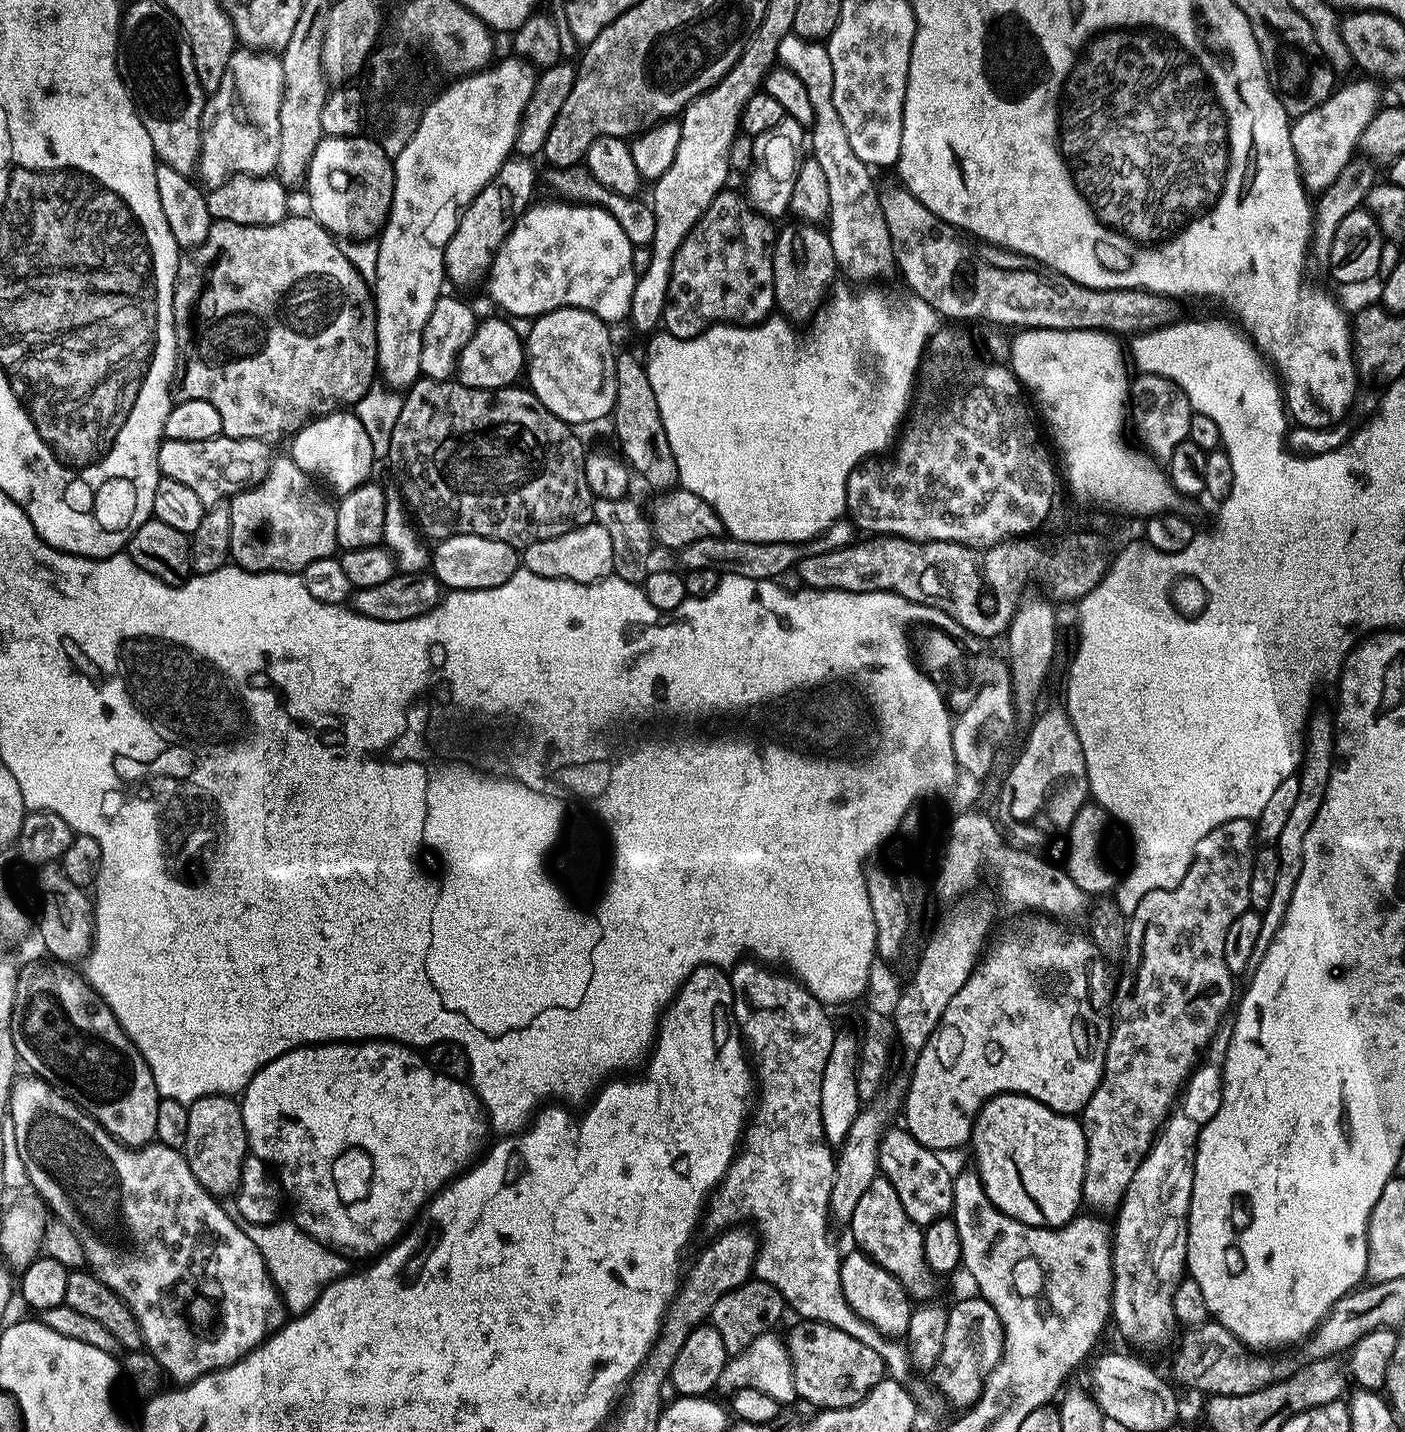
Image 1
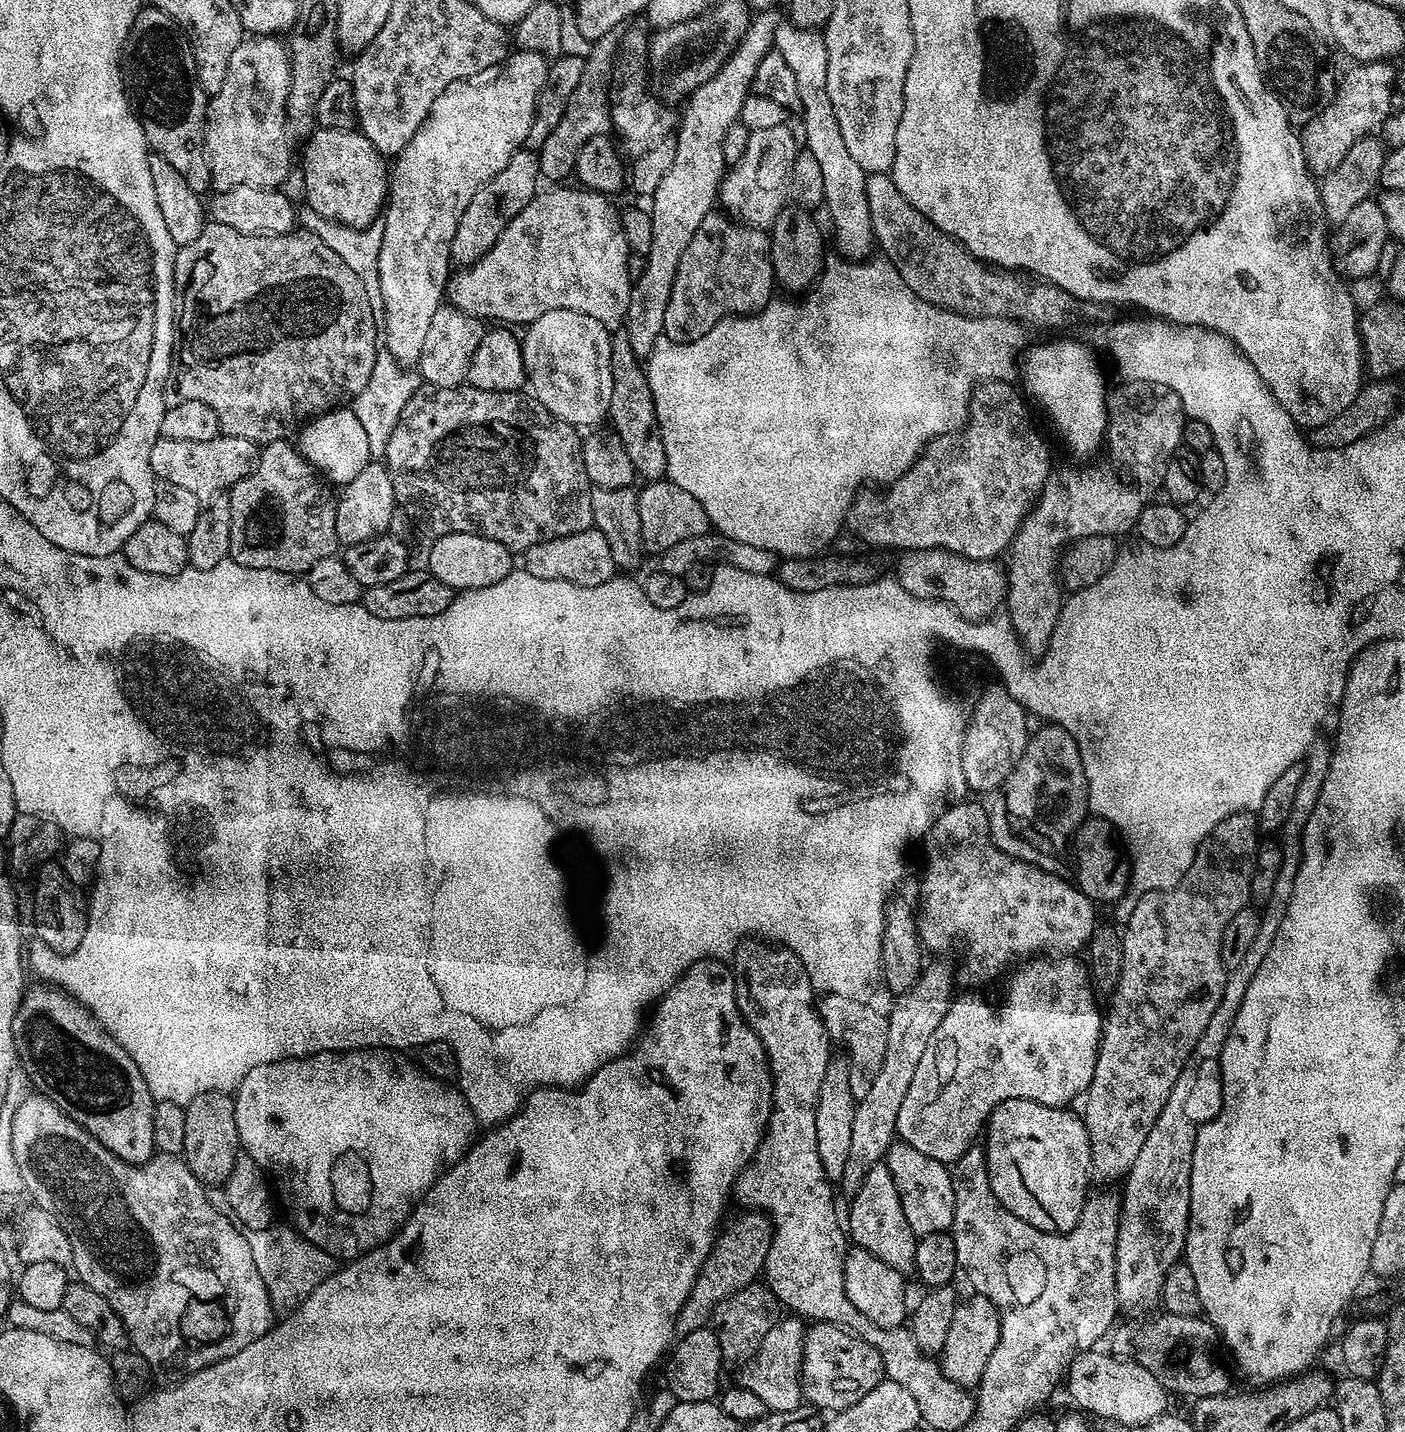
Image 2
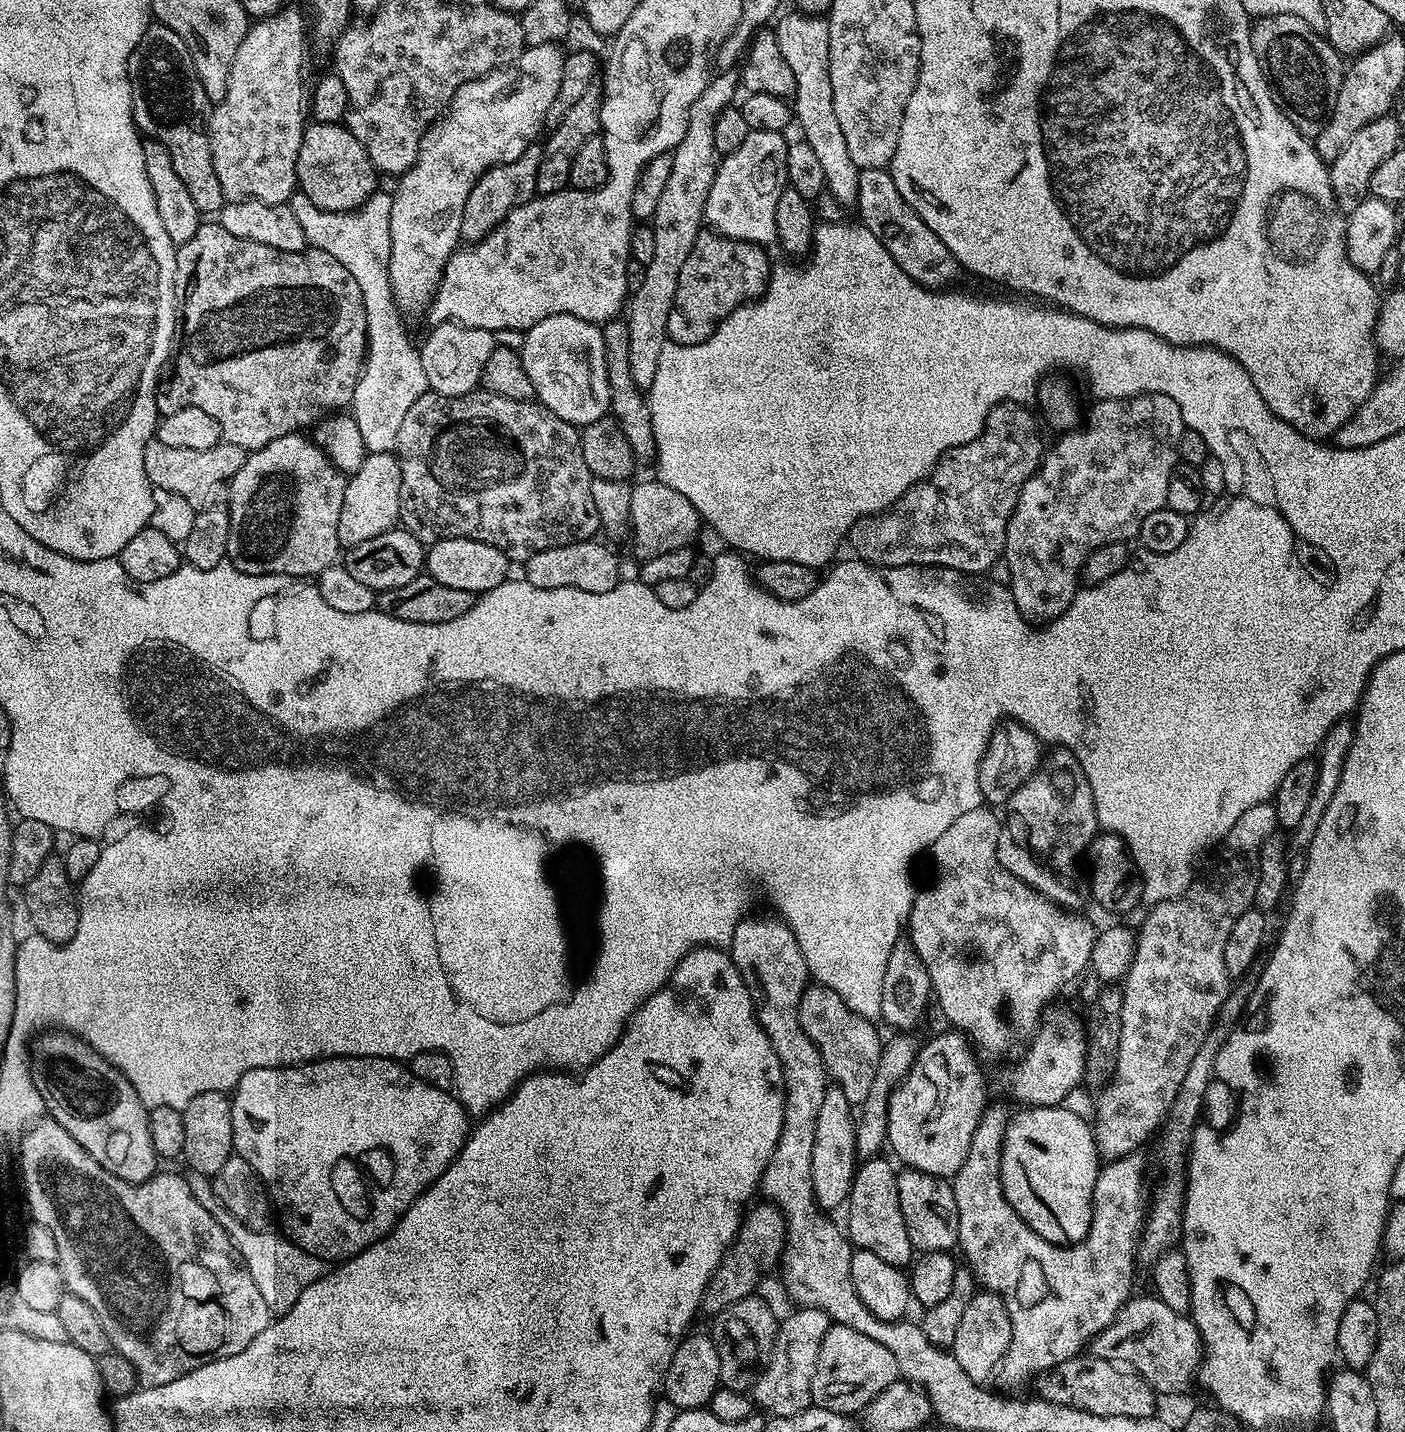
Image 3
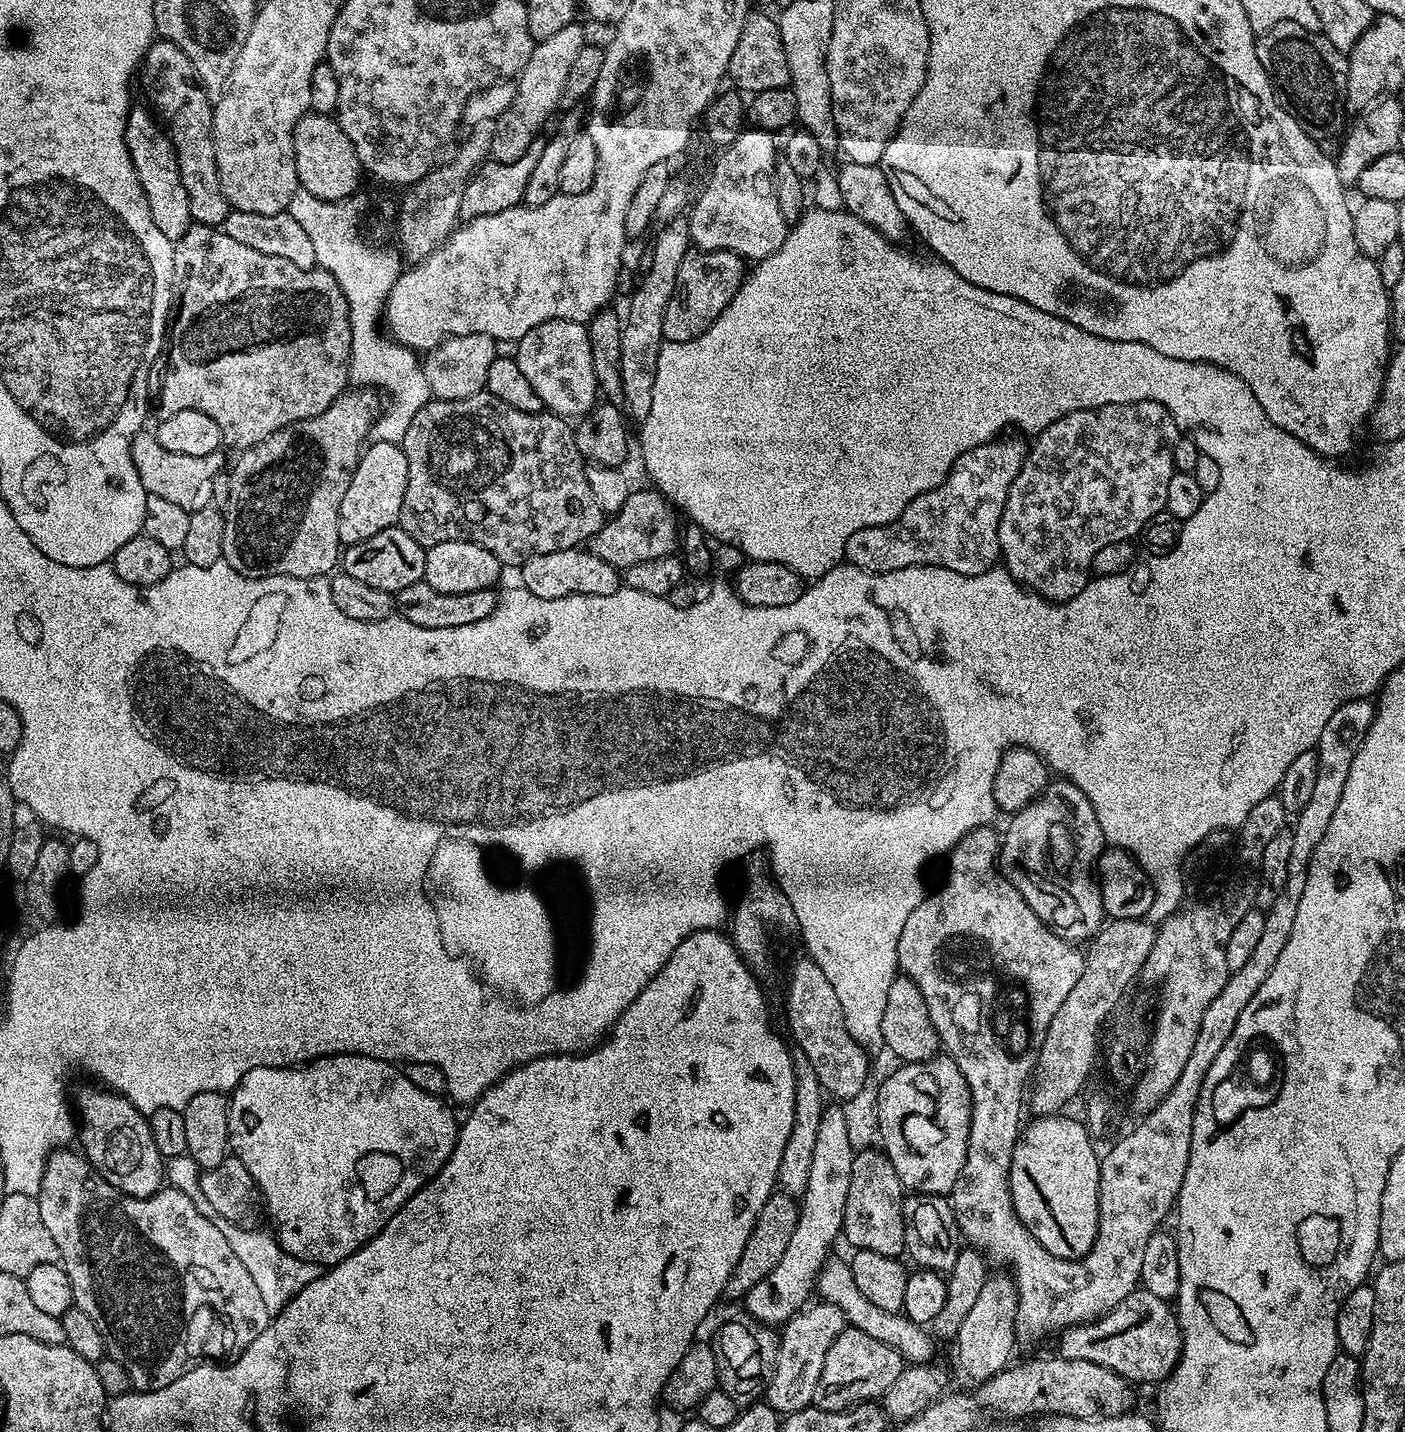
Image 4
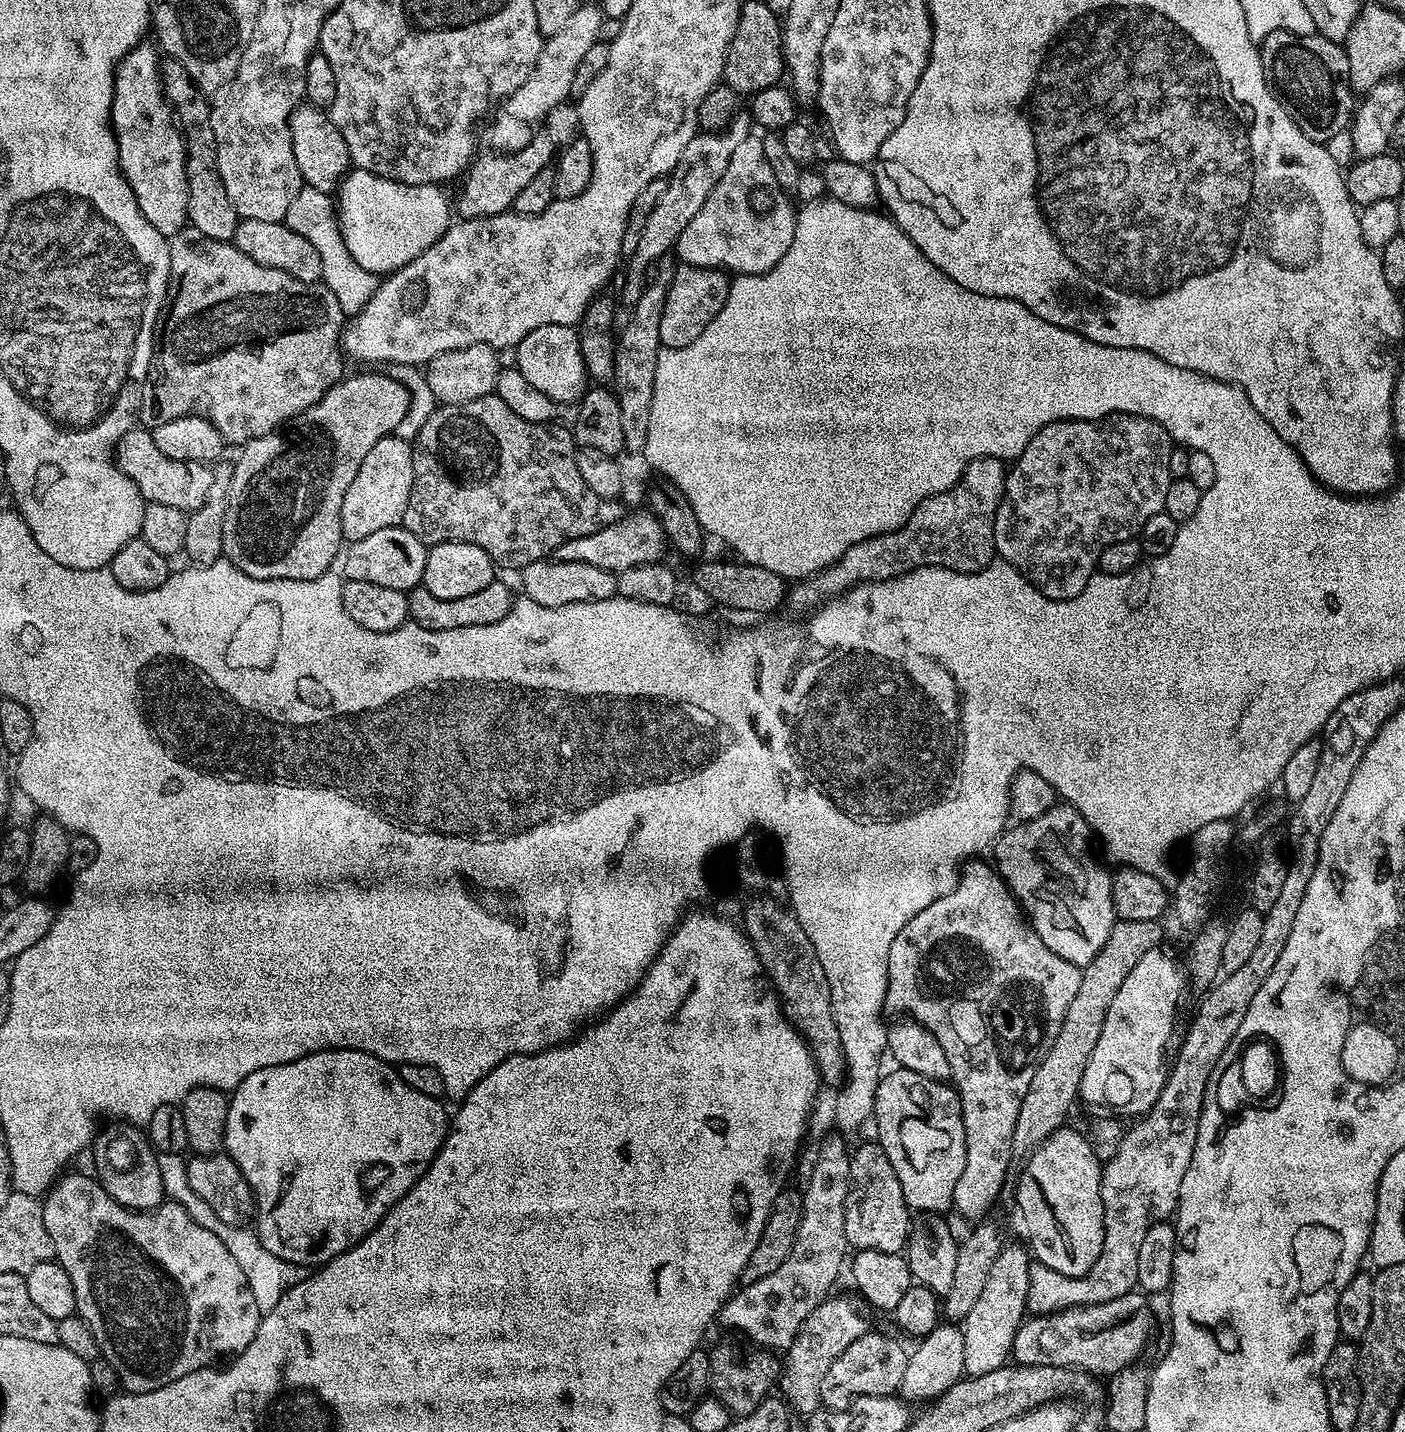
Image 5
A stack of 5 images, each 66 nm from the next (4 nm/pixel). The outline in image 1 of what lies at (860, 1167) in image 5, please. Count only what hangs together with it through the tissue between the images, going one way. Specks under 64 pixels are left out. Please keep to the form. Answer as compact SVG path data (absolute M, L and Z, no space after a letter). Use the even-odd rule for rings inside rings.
M877 1174L866 1194L854 1206L854 1218L850 1225L852 1236L857 1240L859 1251L869 1256L878 1266L885 1268L891 1276L908 1291L916 1302L928 1302L936 1292L937 1273L932 1271L924 1257L924 1234L921 1225L915 1224L898 1198L898 1190L890 1186L883 1174Z

